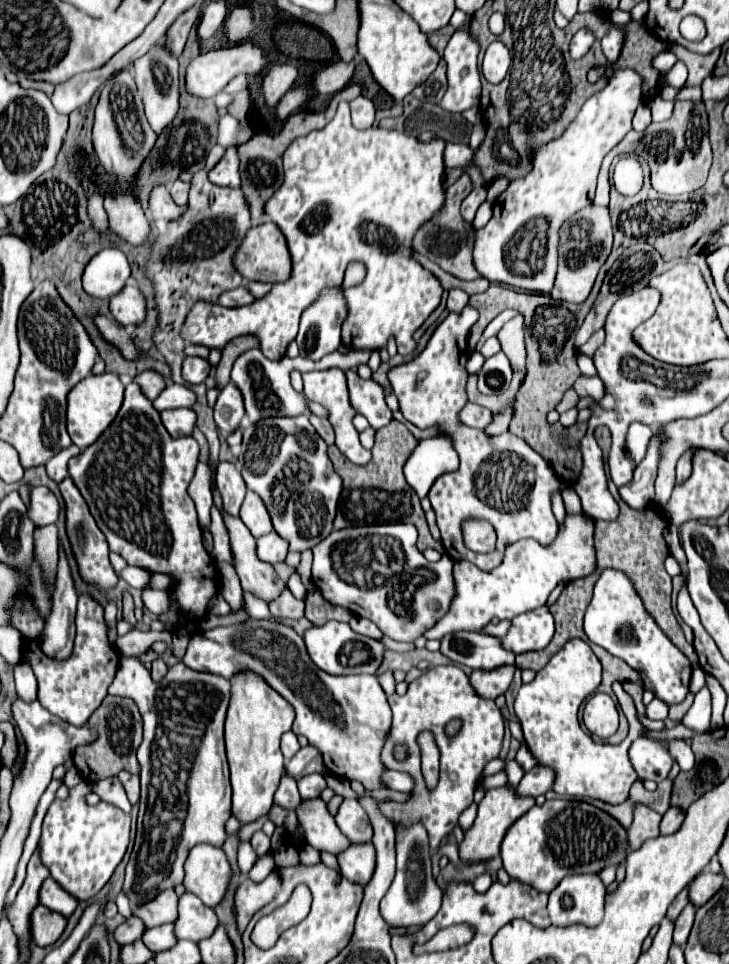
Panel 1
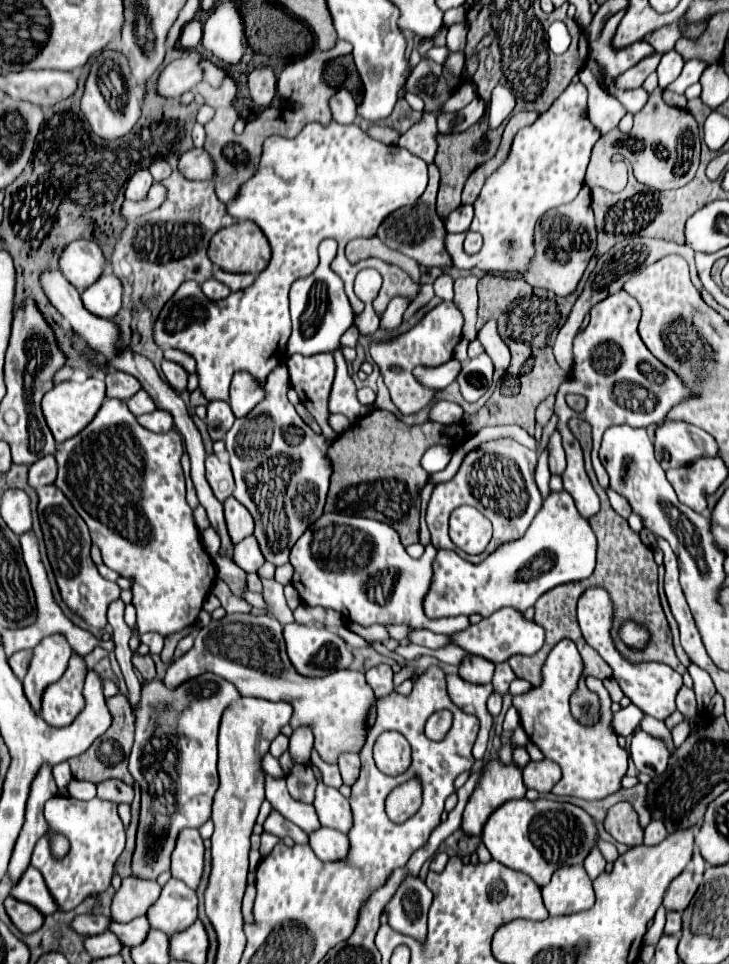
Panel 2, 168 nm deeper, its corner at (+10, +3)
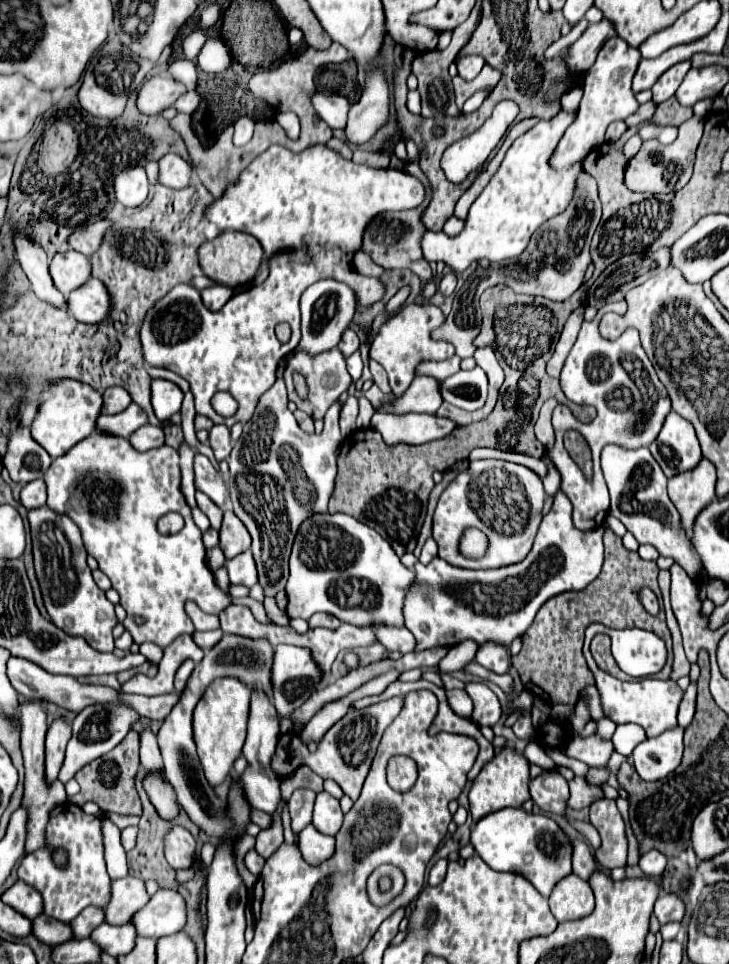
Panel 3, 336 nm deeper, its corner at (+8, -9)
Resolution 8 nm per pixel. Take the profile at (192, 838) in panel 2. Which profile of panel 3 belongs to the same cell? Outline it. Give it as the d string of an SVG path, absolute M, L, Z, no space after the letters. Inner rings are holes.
M172 827L166 835L166 859L172 869L190 869L196 863L196 839L184 827Z

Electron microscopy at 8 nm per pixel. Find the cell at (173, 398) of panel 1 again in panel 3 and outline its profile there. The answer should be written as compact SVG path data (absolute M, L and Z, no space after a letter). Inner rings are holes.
M130 403L122 413L98 417L100 431L114 433L114 435L120 435L120 437L130 437L138 427L142 427L146 423L148 423L146 413L134 403Z

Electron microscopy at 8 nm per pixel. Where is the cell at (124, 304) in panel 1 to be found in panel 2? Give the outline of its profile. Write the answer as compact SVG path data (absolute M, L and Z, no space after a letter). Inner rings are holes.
M102 273L100 281L94 281L88 289L84 289L80 297L90 313L112 319L122 305L122 283L116 275Z

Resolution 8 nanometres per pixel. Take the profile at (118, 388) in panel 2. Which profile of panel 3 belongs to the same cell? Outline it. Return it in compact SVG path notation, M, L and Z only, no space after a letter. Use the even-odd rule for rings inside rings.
M110 387L104 391L104 405L102 405L102 413L114 415L124 411L128 405L132 403L132 397L126 389L122 387Z

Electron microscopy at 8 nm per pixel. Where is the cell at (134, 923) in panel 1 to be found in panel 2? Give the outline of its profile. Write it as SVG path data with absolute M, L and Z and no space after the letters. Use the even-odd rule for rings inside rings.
M76 915L72 921L70 921L70 927L76 929L76 933L80 935L98 935L98 933L104 933L108 929L108 923L110 923L110 917L104 917L104 915Z

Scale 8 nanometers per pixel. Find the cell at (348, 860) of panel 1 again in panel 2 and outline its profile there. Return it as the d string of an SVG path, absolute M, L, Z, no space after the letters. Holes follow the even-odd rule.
M320 827L310 833L310 847L320 861L340 861L348 855L348 837L340 831Z

